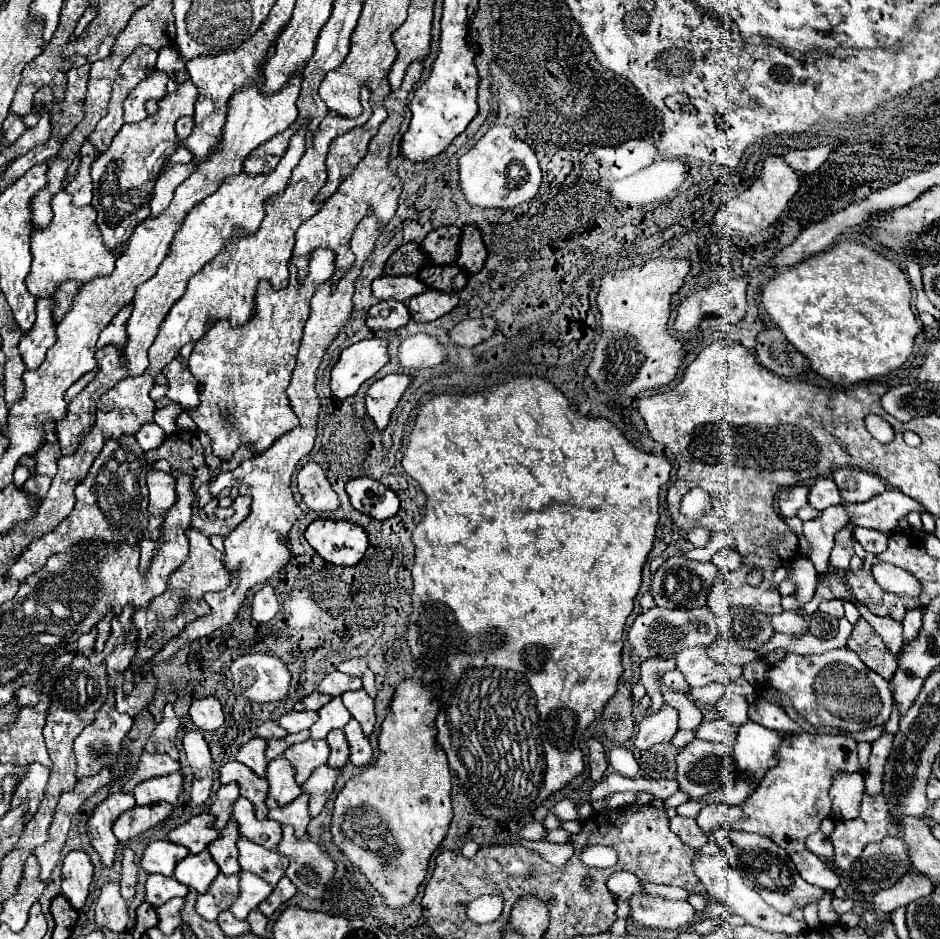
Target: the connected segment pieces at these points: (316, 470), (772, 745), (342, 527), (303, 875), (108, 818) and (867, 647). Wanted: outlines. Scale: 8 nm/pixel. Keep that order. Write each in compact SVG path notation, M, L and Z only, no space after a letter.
M308 462L298 472L298 490L310 510L330 512L340 506L338 494L332 490L332 486L326 478L326 472L316 462Z
M746 722L744 726L740 726L738 742L736 742L738 780L736 780L736 786L734 786L732 794L726 796L726 792L714 792L714 794L710 794L710 800L708 800L708 796L704 796L700 800L704 800L704 802L726 802L726 798L730 798L730 804L742 804L754 792L754 788L760 784L766 770L778 764L778 748L780 748L782 738L784 738L782 732L762 728L760 724L754 724L754 722Z
M314 520L304 532L308 544L330 564L354 566L368 548L362 526L348 520Z
M290 826L282 828L282 840L276 850L290 860L286 876L294 882L294 886L310 898L318 898L318 894L322 896L334 874L336 864L332 858L312 840L298 840Z
M116 792L110 794L104 802L100 802L92 816L88 818L88 836L90 836L90 844L94 846L94 850L100 856L100 862L104 866L112 866L114 856L116 856L116 848L118 848L118 840L112 832L112 824L114 820L126 812L128 808L134 808L134 796L132 794L124 794L124 792Z
M860 618L854 624L854 630L848 640L848 648L854 650L858 654L858 658L868 668L878 672L882 678L890 680L890 676L894 674L896 658L892 656L892 652L888 650L888 646L880 638L880 634L876 634L876 630L864 618Z

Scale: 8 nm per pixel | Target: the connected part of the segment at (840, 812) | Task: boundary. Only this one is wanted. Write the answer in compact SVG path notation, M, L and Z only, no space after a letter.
M840 772L830 788L832 818L834 820L854 820L860 812L860 802L864 796L864 778L860 774Z

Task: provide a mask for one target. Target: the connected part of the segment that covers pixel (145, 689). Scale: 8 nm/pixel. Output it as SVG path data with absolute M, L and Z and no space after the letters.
M154 676L140 680L140 684L136 684L136 688L130 694L124 694L122 690L114 690L116 692L116 710L126 712L132 718L136 718L152 702L154 690L156 690L156 678Z

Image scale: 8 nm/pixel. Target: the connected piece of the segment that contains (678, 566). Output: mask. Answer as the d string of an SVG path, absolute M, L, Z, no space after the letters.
M672 556L654 572L650 592L656 604L662 608L702 608L706 606L706 596L716 574L718 574L718 568L712 562L694 564L684 556Z

